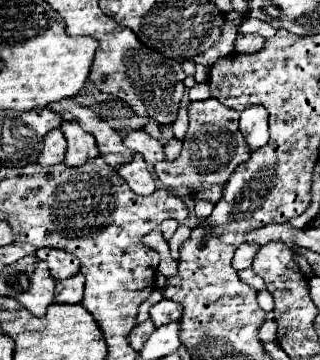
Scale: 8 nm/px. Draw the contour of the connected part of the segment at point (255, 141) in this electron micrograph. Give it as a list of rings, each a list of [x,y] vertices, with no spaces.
[[[251,105],[249,109],[241,111],[241,121],[239,121],[239,131],[245,135],[249,147],[255,151],[263,147],[269,141],[269,131],[267,131],[267,109],[263,105]]]

